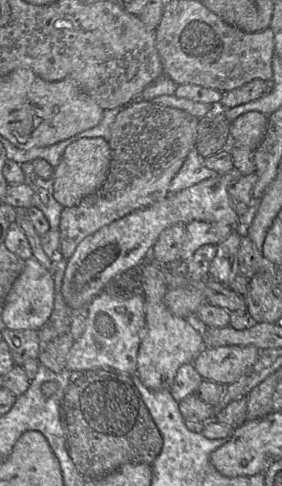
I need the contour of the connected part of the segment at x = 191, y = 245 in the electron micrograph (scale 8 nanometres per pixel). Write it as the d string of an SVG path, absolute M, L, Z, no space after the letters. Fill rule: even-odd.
M192 221L186 224L179 261L187 263L201 246L218 245L225 241L234 230L235 227L229 224L216 222Z

